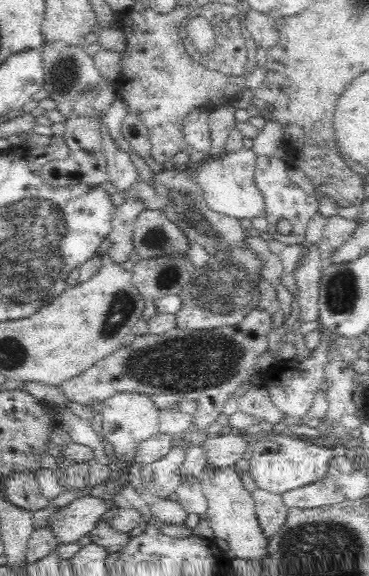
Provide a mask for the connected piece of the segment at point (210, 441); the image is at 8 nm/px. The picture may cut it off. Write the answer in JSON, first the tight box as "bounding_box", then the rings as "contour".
{"bounding_box":[202,430,250,470],"contour":[[[229,430],[209,436],[202,447],[206,451],[209,466],[214,470],[235,466],[250,449],[242,433]]]}

